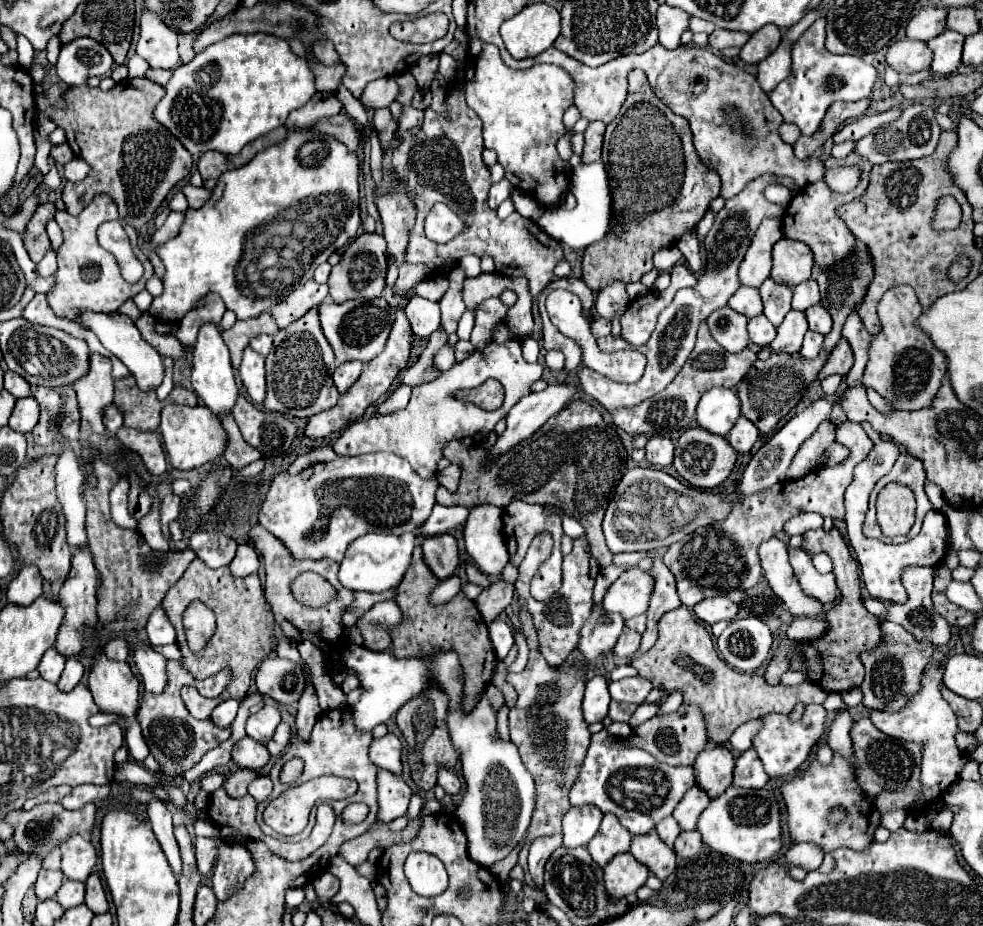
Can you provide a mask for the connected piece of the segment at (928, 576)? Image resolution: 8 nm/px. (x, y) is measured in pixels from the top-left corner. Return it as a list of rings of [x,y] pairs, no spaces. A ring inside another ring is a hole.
[[[922,566],[904,568],[902,570],[902,586],[908,592],[908,602],[906,604],[890,604],[888,606],[886,602],[880,602],[880,600],[874,600],[874,598],[866,598],[864,600],[864,606],[866,606],[866,610],[870,614],[884,616],[888,622],[900,624],[916,640],[926,640],[934,648],[944,646],[950,640],[950,624],[946,624],[946,620],[934,612],[934,604],[932,604],[932,598],[930,598],[930,592],[932,592],[932,576],[934,576],[934,570],[932,568],[922,568]]]

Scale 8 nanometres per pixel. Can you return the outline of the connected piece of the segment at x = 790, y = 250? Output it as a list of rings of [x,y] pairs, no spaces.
[[[782,238],[772,248],[772,272],[770,278],[780,284],[796,286],[812,276],[814,256],[808,244]]]

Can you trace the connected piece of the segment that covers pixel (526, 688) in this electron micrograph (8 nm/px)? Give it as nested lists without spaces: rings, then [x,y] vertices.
[[[520,612],[524,624],[524,634],[530,646],[530,660],[520,674],[508,674],[510,682],[518,692],[518,702],[510,710],[510,740],[518,746],[526,770],[536,782],[536,808],[532,814],[532,824],[528,828],[528,838],[520,850],[518,864],[526,866],[528,844],[538,836],[552,836],[560,832],[562,816],[570,808],[568,792],[576,780],[578,768],[586,756],[590,744],[590,732],[582,718],[582,696],[584,696],[584,674],[580,666],[568,666],[564,670],[550,668],[538,650],[536,630],[530,616]]]

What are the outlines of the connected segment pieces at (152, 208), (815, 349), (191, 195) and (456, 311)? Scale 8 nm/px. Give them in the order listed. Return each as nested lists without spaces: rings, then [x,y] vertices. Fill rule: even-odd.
[[[132,78],[116,84],[108,92],[92,86],[68,88],[64,92],[66,108],[44,110],[44,114],[54,124],[58,120],[58,128],[66,132],[66,140],[74,156],[80,156],[90,166],[84,180],[66,182],[62,192],[66,212],[82,212],[88,204],[88,194],[104,192],[118,204],[122,220],[140,230],[154,216],[166,194],[190,174],[190,152],[170,130],[154,120],[154,108],[162,96],[162,86],[146,78]]]
[[[808,330],[806,336],[804,336],[800,354],[802,354],[806,360],[814,360],[814,358],[818,356],[820,348],[822,348],[822,340],[824,340],[822,334],[818,334],[818,332],[810,332],[810,330]]]
[[[186,184],[182,192],[186,194],[190,208],[202,208],[208,202],[208,198],[210,198],[210,192],[204,186],[202,188],[194,188],[192,184]]]
[[[454,268],[448,280],[450,280],[450,288],[442,296],[440,308],[442,308],[442,326],[450,334],[450,332],[456,332],[456,324],[462,312],[466,310],[464,300],[462,300],[462,280],[466,280],[466,274],[462,272],[462,268]]]

